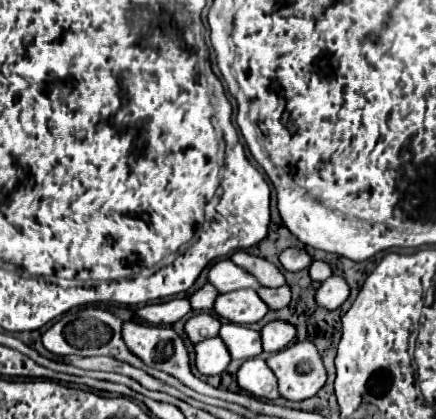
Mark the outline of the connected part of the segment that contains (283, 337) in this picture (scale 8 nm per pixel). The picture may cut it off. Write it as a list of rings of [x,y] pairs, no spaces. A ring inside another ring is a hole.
[[[274,320],[270,324],[266,324],[260,330],[260,338],[262,338],[262,350],[268,354],[280,352],[284,350],[296,336],[296,328],[290,322],[284,320]]]

